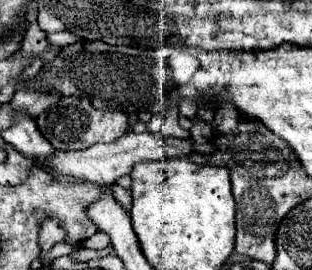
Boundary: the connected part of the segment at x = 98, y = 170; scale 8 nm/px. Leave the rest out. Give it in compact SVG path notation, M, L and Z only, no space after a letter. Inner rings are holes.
M151 130L143 134L127 132L121 138L117 138L111 144L95 144L87 150L79 152L55 152L55 156L49 160L49 166L55 168L57 172L69 172L69 176L83 176L91 182L97 184L113 184L121 176L129 174L137 162L145 160L167 160L167 158L187 158L193 154L193 142L191 140L179 140L179 138L169 138L163 134L155 134Z

